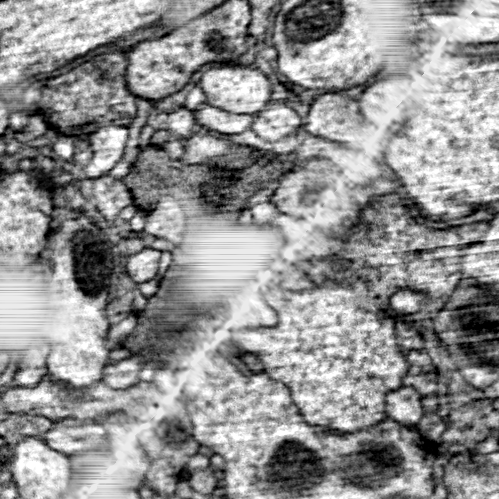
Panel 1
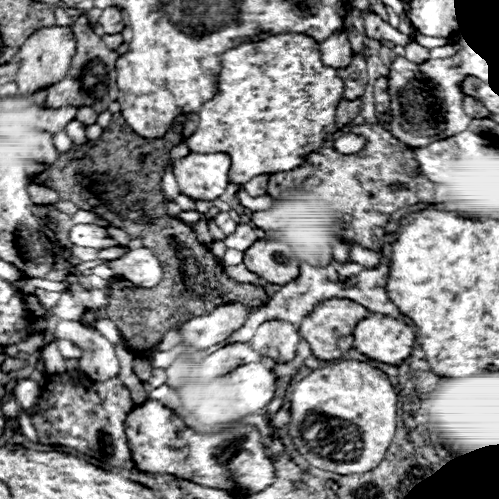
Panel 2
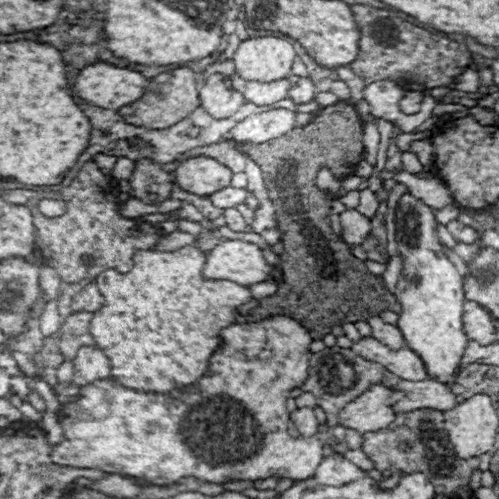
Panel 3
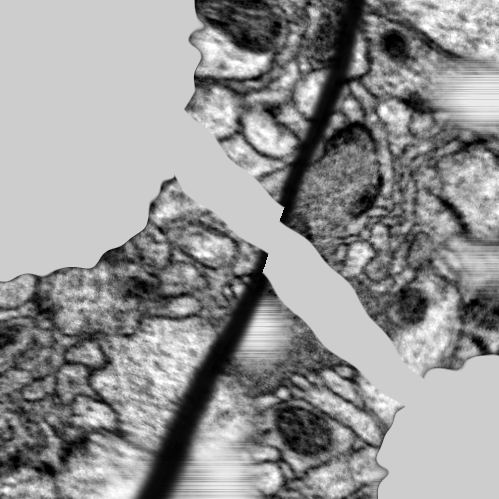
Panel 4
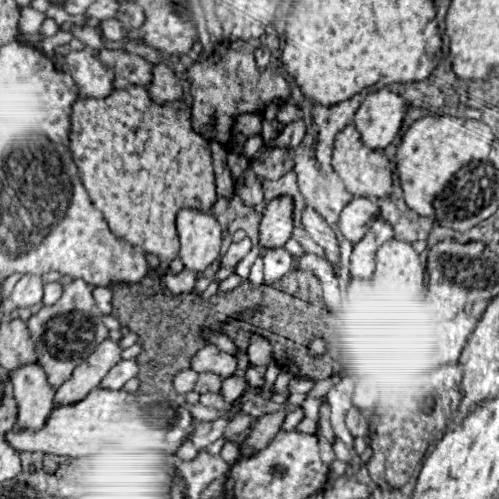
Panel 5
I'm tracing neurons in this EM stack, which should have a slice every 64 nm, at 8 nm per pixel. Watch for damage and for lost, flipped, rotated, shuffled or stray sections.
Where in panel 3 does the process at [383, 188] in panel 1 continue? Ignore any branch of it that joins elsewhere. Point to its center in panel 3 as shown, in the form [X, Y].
[106, 163]

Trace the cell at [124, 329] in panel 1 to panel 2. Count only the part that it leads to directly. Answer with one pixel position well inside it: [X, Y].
[42, 194]

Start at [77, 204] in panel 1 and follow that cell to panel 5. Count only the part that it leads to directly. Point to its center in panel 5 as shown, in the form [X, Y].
[264, 431]

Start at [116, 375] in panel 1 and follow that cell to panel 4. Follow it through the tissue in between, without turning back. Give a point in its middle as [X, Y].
[347, 389]

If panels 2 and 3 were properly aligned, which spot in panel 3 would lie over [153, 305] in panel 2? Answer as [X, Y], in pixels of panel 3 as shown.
[325, 144]

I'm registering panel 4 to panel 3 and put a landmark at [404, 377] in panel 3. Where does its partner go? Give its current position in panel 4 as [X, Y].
[370, 442]

